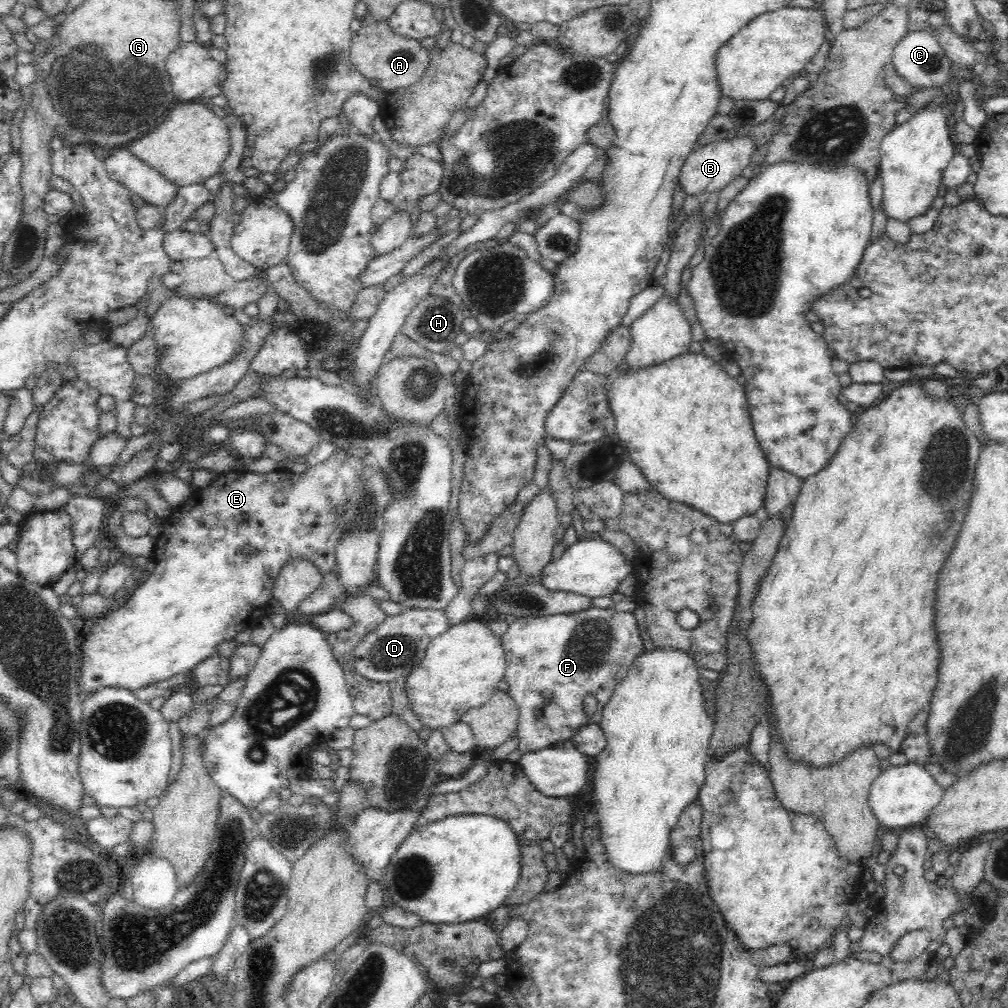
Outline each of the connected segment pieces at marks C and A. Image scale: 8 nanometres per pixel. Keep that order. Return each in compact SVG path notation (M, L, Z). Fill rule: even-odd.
M931 10L929 14L928 26L920 28L920 30L908 31L893 48L892 64L896 67L896 72L911 84L915 91L922 88L932 88L932 86L948 86L948 75L952 73L952 65L954 64L948 57L947 52L939 44L937 40L937 32L947 26L946 17L939 12Z
M370 11L361 19L360 29L353 34L350 58L356 70L372 85L389 93L419 81L430 64L429 48L422 45L421 39L396 34L387 20L376 20Z

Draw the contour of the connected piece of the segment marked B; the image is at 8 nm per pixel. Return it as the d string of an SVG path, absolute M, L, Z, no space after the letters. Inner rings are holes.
M738 132L735 138L724 138L708 142L706 145L695 145L682 166L679 183L684 192L692 194L692 196L723 189L729 182L743 174L756 150L754 139L748 137L744 132Z

